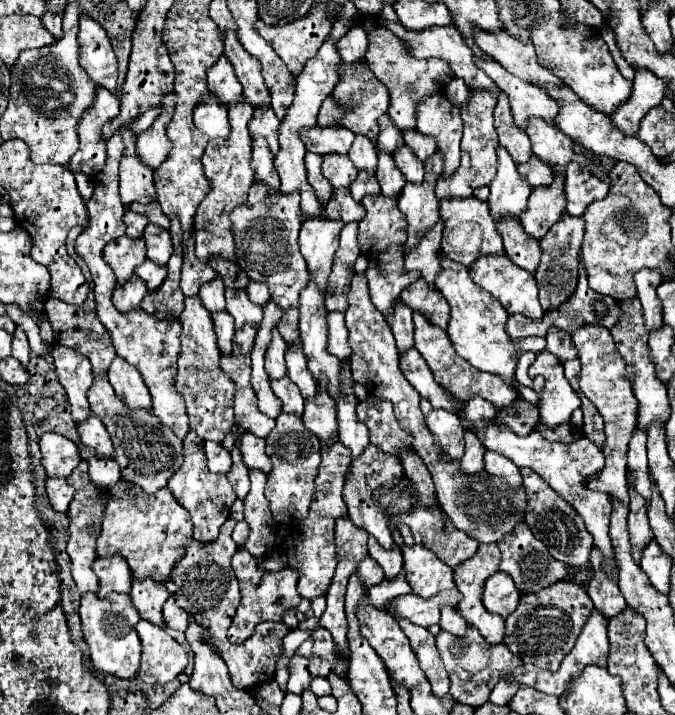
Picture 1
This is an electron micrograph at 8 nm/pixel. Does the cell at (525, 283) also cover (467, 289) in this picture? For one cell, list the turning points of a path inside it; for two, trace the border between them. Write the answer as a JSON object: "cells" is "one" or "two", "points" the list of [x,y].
{"cells":"two","points":[[469,269],[475,284],[478,284],[478,287],[488,292],[494,299],[497,299],[498,303],[501,303],[501,306],[510,315]]}

